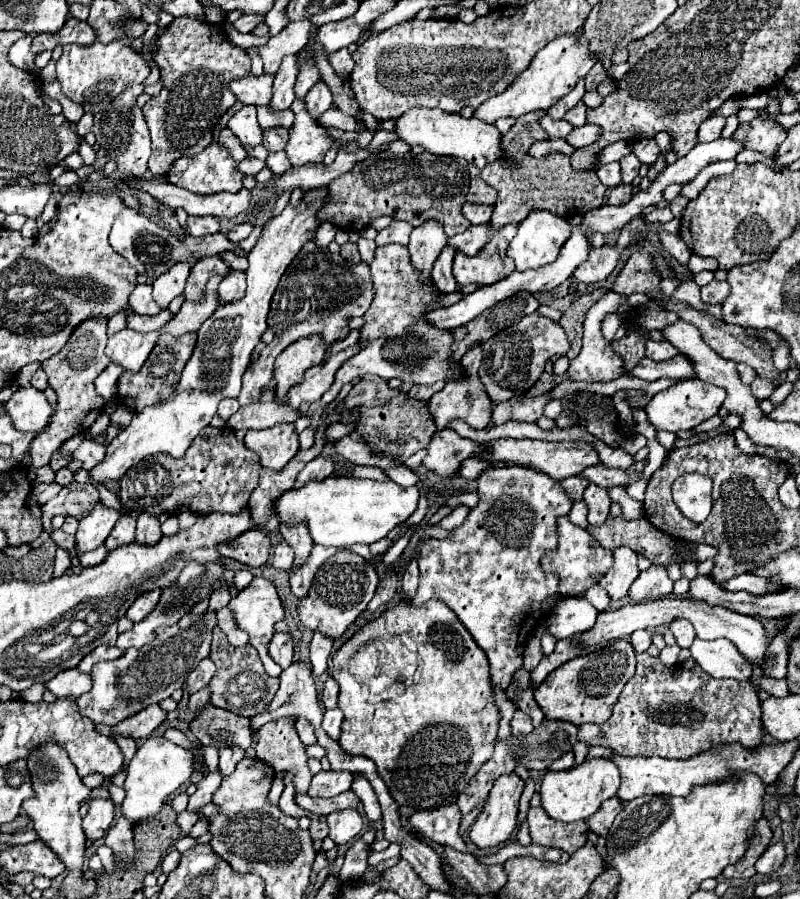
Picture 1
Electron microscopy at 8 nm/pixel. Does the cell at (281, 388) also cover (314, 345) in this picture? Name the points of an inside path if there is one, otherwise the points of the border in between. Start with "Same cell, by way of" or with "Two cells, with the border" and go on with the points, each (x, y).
Same cell, by way of (291, 366)

